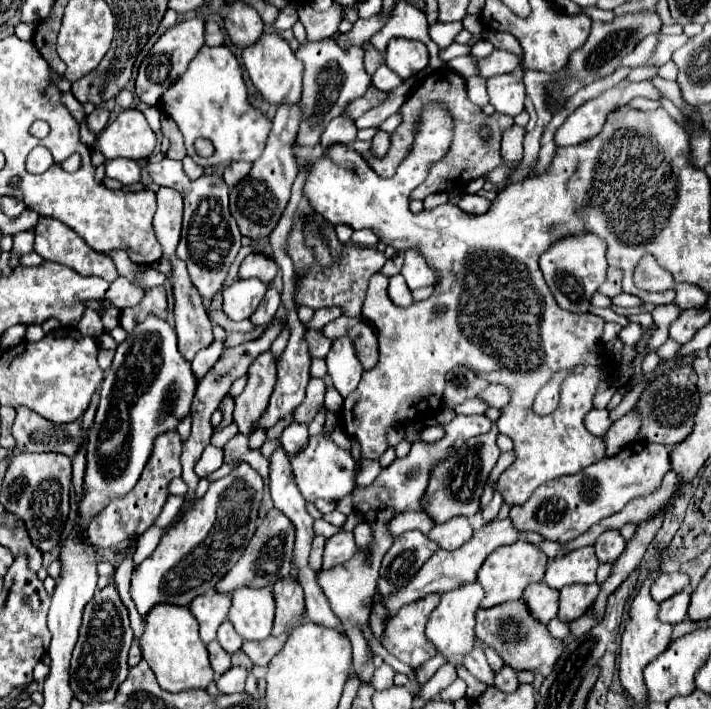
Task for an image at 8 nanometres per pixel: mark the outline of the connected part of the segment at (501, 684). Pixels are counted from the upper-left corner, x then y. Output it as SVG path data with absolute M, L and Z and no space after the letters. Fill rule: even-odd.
M503 664L503 668L495 672L495 682L493 682L493 686L499 688L501 692L511 692L511 690L515 690L515 688L519 686L517 676L515 676L515 670L513 670L511 666Z

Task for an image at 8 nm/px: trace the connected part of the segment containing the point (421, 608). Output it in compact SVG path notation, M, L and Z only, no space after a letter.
M439 594L425 596L413 604L403 606L385 626L381 634L381 642L389 654L417 670L423 662L437 654L435 646L425 636L425 624L429 620L429 612L433 612L439 604Z

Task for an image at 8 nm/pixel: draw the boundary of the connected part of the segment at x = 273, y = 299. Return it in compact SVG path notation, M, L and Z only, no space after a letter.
M269 286L263 304L257 308L257 312L255 312L249 320L251 320L255 326L265 326L265 324L269 324L269 322L273 320L275 312L277 312L279 304L281 304L281 296L279 296L279 292L277 292L275 288Z

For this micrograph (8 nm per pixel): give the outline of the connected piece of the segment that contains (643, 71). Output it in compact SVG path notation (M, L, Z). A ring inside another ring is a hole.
M633 68L627 78L631 78L633 82L639 82L639 80L649 80L655 74L657 74L657 68Z

